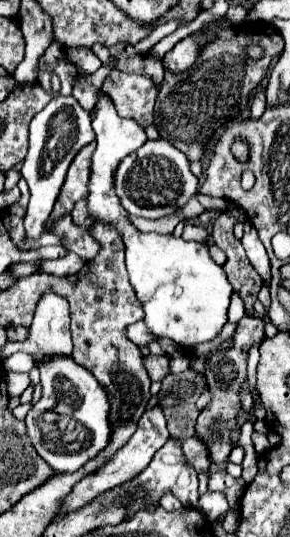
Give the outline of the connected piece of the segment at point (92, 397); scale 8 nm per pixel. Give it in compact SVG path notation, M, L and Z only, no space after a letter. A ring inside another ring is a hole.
M47 356L47 360L35 360L35 368L41 372L41 398L29 410L25 424L27 436L31 446L37 454L51 466L55 472L75 472L79 470L89 458L93 458L99 450L109 444L109 402L107 394L101 384L87 372L87 368L75 364L71 356ZM75 418L75 422L71 422ZM89 430L91 440L89 446L81 448L79 452L69 452L67 444L75 442L79 432Z

